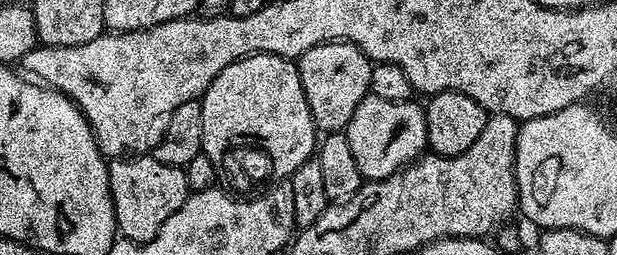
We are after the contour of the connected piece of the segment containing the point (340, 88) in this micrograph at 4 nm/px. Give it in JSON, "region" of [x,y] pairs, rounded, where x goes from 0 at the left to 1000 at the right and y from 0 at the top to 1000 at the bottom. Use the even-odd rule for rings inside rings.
{"region":[[[546,161],[496,192],[496,208],[478,235],[478,255],[496,365],[496,412],[502,412],[514,502],[525,522],[556,518],[567,459],[574,459],[574,427],[580,427],[583,400],[600,365],[605,235],[572,169]]]}

